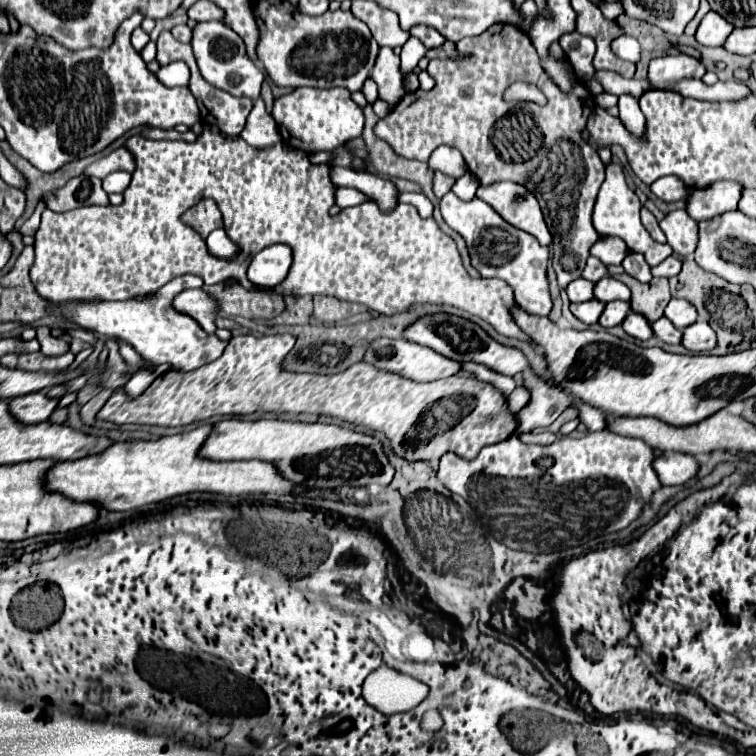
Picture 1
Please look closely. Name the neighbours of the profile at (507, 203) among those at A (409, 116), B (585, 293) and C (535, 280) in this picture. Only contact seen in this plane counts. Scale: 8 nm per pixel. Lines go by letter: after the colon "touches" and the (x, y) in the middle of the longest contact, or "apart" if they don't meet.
A: touches (532, 194)
B: apart
C: touches (511, 223)

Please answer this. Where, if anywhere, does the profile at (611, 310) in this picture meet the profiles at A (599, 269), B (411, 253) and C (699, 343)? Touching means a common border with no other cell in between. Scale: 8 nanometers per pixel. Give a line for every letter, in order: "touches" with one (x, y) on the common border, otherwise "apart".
A: apart
B: apart
C: apart

